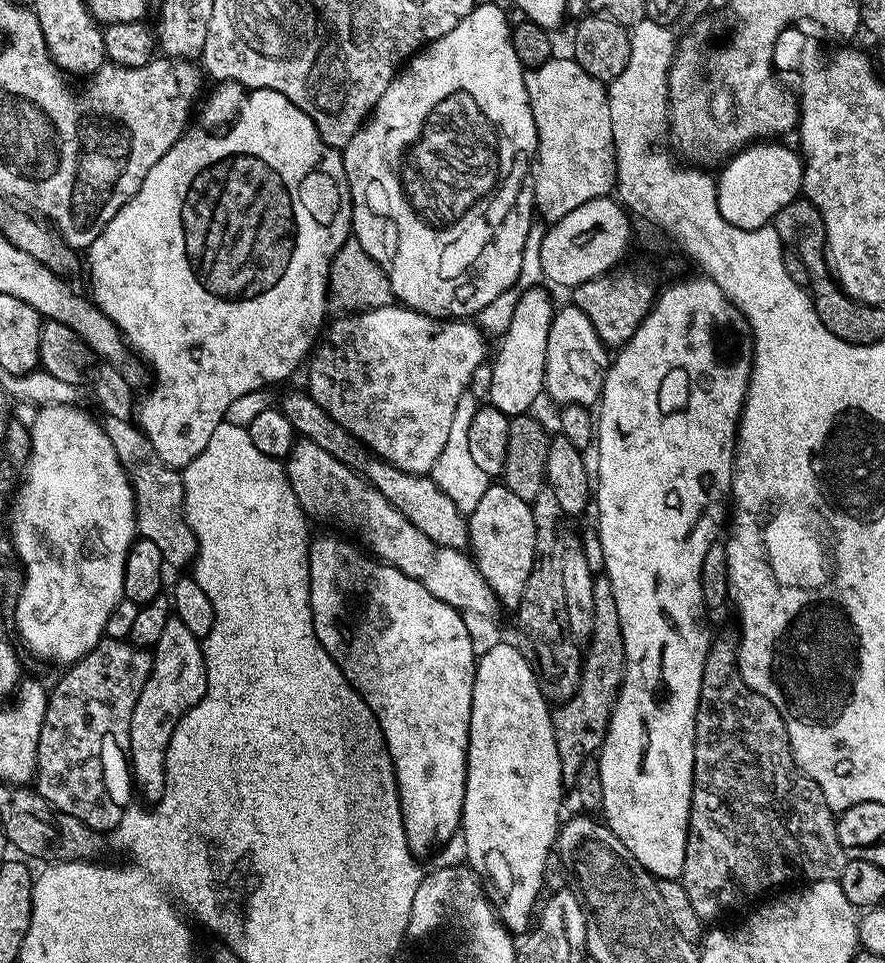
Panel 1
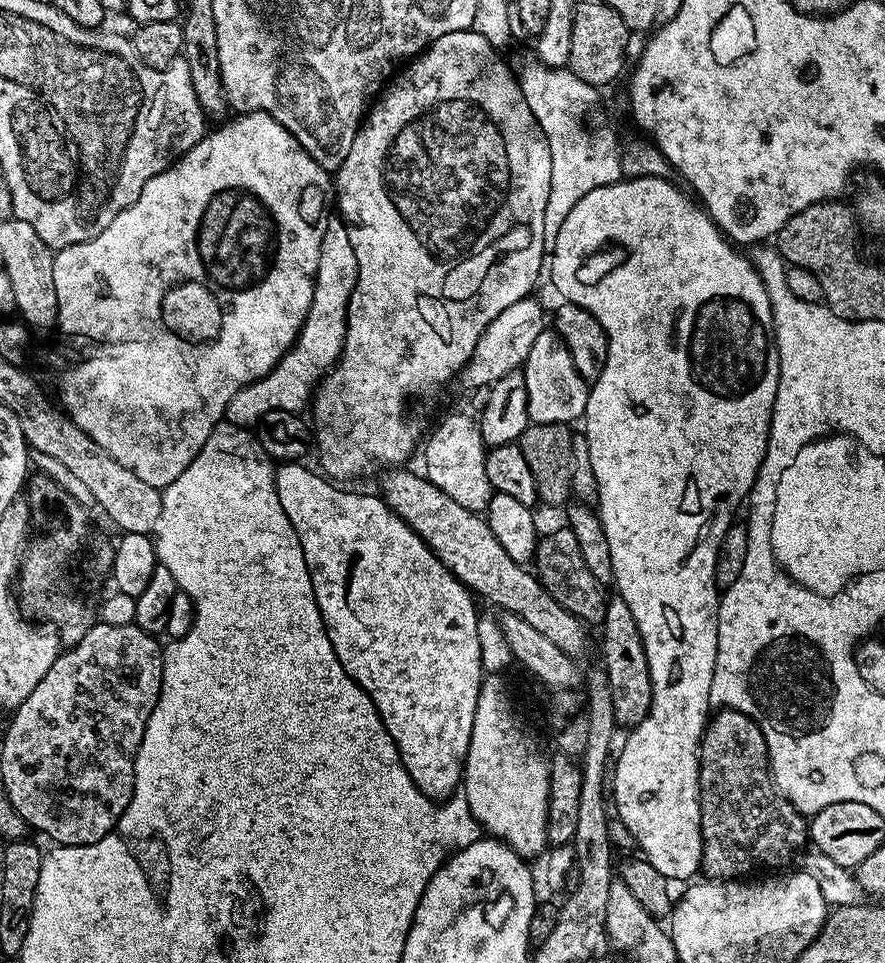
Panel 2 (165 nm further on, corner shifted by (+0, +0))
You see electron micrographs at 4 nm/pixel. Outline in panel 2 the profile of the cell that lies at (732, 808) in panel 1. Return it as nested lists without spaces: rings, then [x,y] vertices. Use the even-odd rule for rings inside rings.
[[[721,707],[716,713],[704,729],[699,750],[703,875],[710,880],[739,880],[751,877],[748,875],[755,868],[784,868],[795,858],[796,851],[798,856],[809,843],[808,820],[778,795],[770,779],[768,751],[759,724],[735,708]]]

